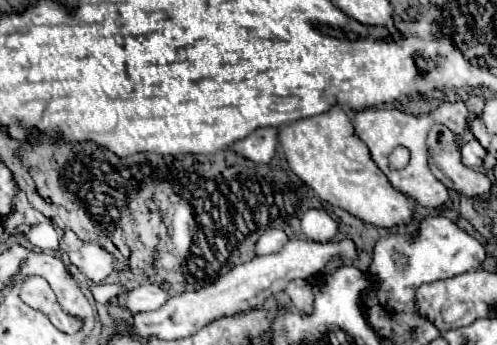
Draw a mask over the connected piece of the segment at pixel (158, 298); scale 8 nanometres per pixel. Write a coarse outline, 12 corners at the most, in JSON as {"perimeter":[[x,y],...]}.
{"perimeter":[[156,284],[122,294],[132,314],[160,308],[170,294]]}

